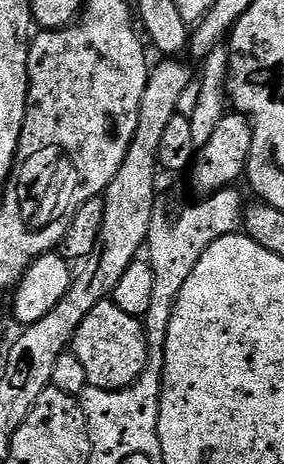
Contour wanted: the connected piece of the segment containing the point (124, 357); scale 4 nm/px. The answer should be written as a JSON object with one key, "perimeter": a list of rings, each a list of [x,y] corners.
{"perimeter":[[[106,300],[79,324],[71,350],[83,364],[89,385],[105,392],[120,392],[133,385],[144,372],[149,362],[149,336],[142,319],[123,312],[112,300]]]}

